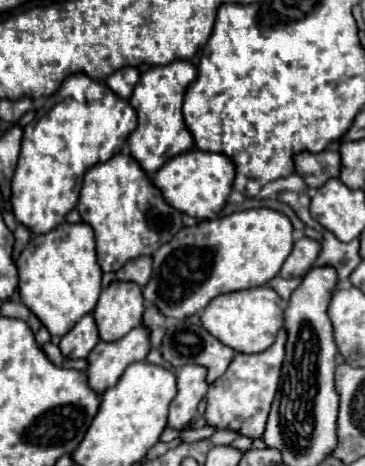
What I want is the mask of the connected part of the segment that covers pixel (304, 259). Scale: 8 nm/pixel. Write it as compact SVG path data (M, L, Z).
M300 238L294 242L290 256L284 260L280 276L282 278L298 278L304 276L312 266L320 252L320 244L312 238Z

